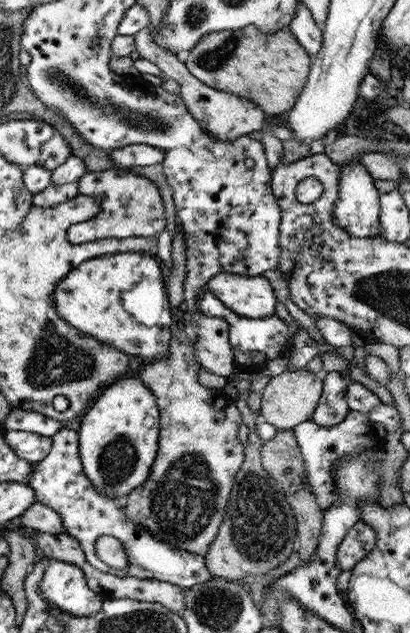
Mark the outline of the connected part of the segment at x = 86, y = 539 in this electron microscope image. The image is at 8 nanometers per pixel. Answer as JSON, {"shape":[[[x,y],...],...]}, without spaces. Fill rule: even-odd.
{"shape":[[[63,426],[51,440],[50,453],[33,467],[28,484],[34,489],[35,500],[38,503],[47,505],[62,516],[65,532],[80,542],[86,561],[91,566],[120,581],[129,578],[148,579],[150,582],[167,583],[183,589],[208,583],[216,578],[207,567],[204,556],[159,540],[142,525],[127,520],[124,500],[106,497],[95,488],[82,464],[78,431]],[[103,535],[114,536],[123,543],[128,562],[124,569],[111,568],[99,560],[95,552],[95,542]]]}

